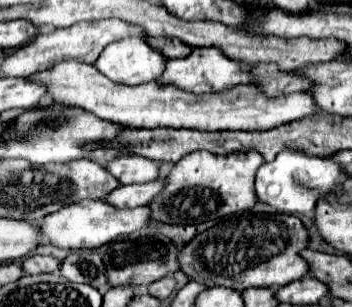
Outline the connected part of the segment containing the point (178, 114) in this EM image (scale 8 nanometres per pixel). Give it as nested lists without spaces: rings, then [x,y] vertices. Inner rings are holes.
[[[55,64],[47,72],[37,72],[27,80],[39,80],[47,88],[53,102],[83,108],[101,120],[115,122],[131,128],[195,128],[195,130],[269,130],[293,120],[319,114],[315,100],[309,92],[293,92],[279,98],[265,96],[257,86],[233,86],[217,94],[189,94],[175,86],[159,86],[157,82],[123,86],[107,80],[95,70],[93,64]]]

